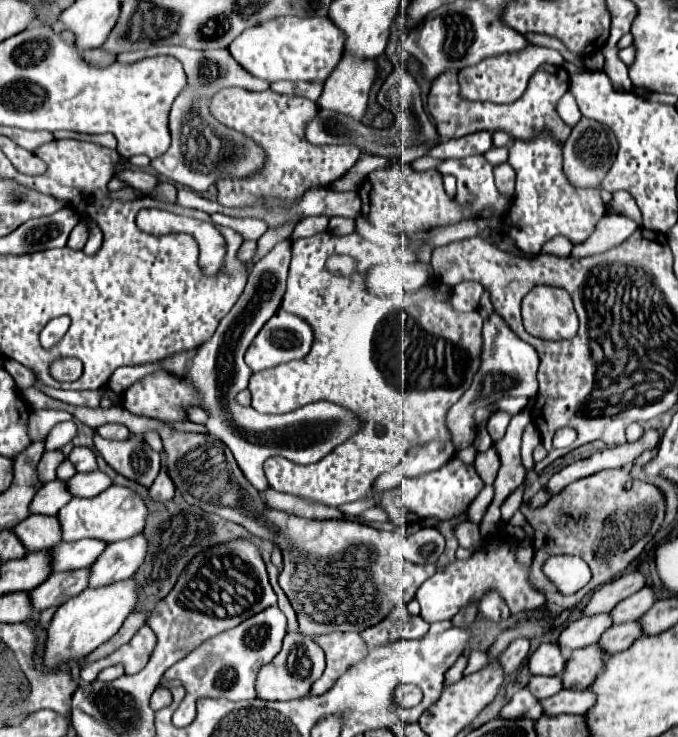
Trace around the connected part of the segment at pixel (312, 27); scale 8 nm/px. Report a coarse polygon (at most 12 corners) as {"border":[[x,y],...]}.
{"border":[[277,17],[229,51],[271,83],[325,81],[345,35],[329,17]]}

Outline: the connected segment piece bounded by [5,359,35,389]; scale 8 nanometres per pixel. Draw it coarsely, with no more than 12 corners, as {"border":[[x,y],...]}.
{"border":[[5,359],[5,369],[15,377],[19,389],[35,383],[25,365]]}

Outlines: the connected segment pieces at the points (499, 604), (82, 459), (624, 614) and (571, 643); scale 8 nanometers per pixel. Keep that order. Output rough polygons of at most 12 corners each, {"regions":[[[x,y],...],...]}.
{"regions":[[[499,593],[483,595],[479,613],[483,617],[501,621],[501,609],[507,603]],[[75,447],[67,459],[77,473],[97,469],[95,455],[87,447]],[[651,587],[621,601],[609,615],[613,625],[637,621],[655,603]],[[609,615],[579,617],[557,645],[575,651],[593,645],[611,627]]]}

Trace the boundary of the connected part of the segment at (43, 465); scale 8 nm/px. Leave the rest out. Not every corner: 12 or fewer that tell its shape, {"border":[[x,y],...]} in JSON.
{"border":[[45,451],[37,463],[37,479],[49,483],[63,461],[61,451]]}

